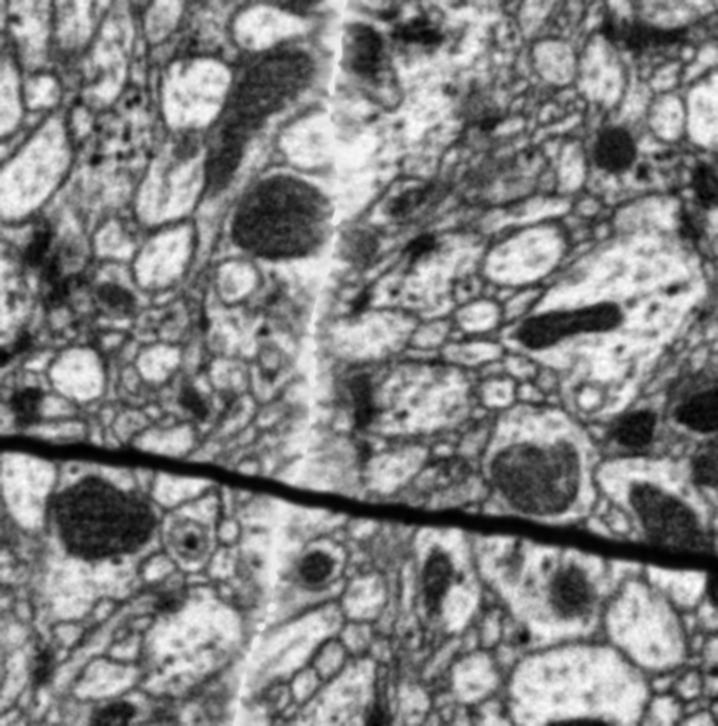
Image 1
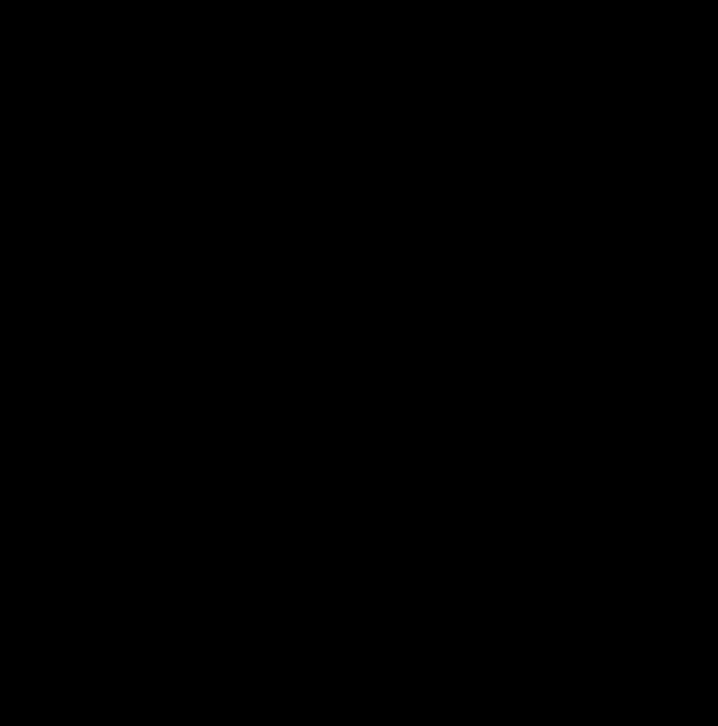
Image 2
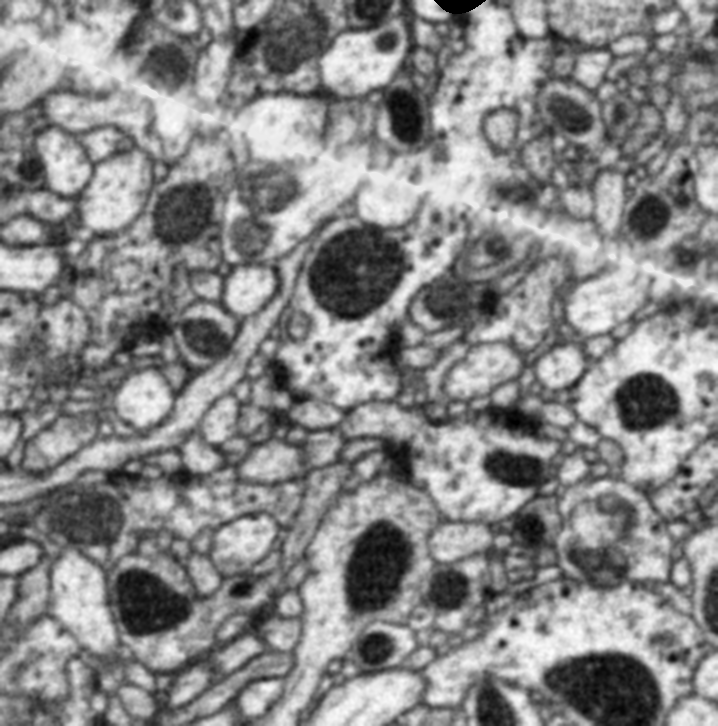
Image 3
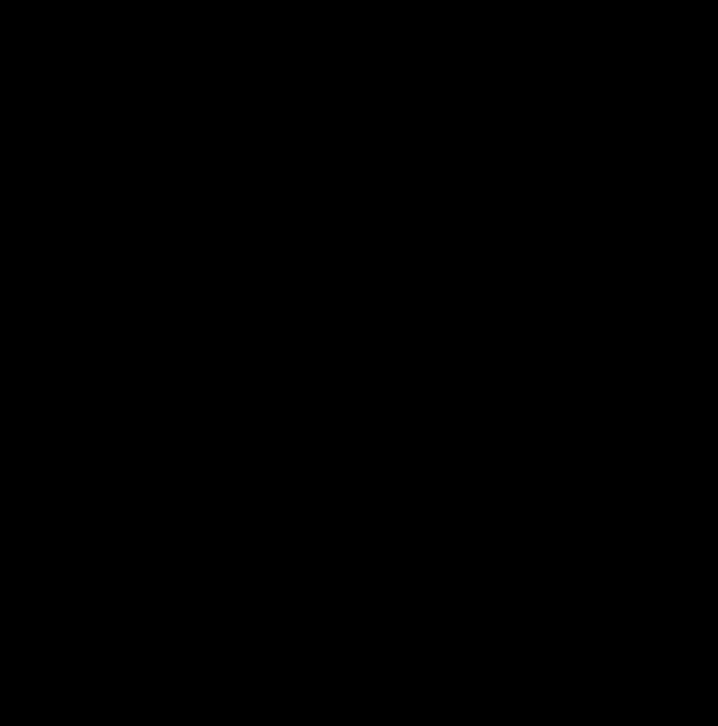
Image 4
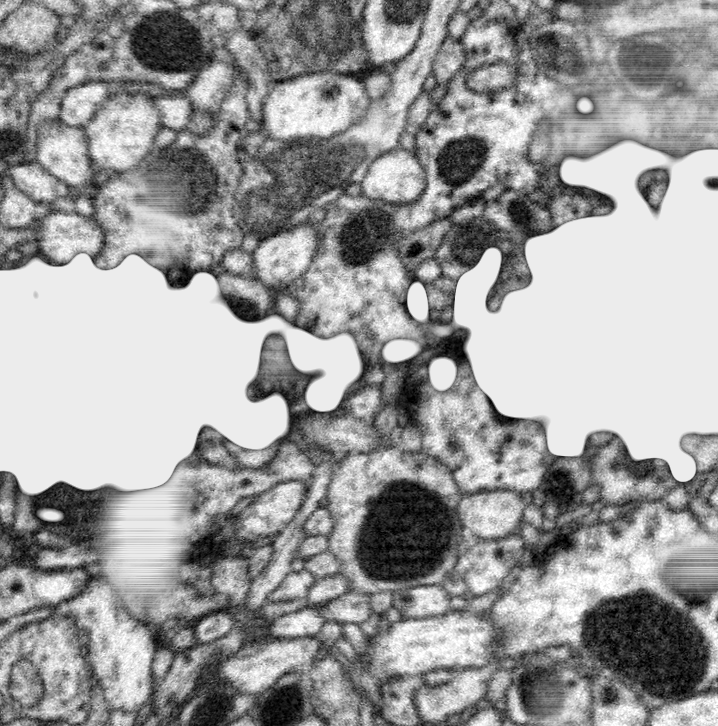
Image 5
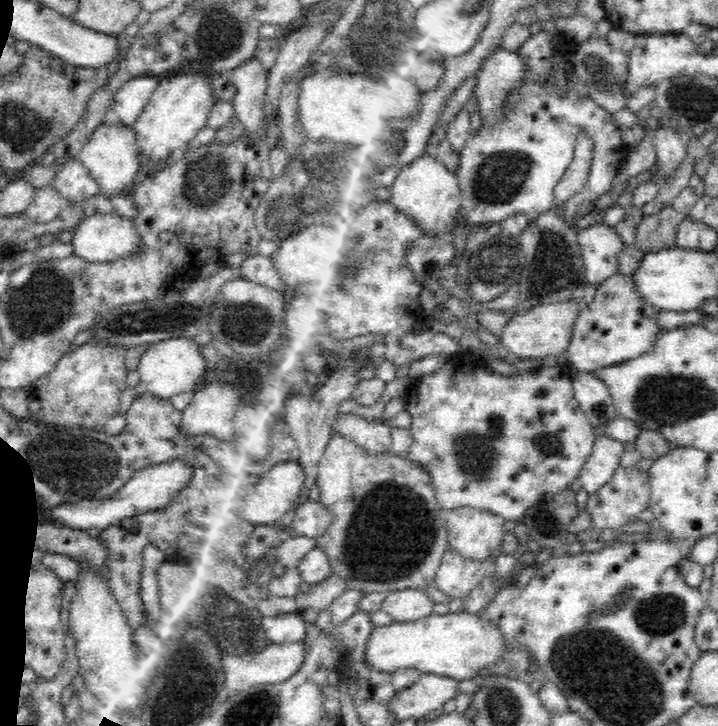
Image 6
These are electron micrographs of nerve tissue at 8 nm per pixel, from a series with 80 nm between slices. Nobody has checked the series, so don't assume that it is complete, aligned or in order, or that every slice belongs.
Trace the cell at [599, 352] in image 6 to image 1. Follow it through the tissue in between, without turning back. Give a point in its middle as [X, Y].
[476, 316]

